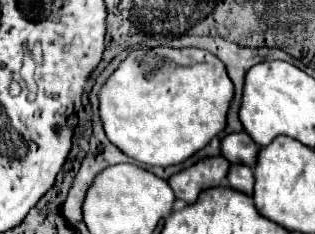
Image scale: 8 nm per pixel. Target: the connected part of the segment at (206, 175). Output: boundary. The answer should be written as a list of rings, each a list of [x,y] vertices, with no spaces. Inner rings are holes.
[[[223,156],[203,158],[197,164],[185,168],[183,172],[171,176],[169,184],[179,200],[193,204],[201,192],[225,182],[229,166],[231,166],[229,160]]]

